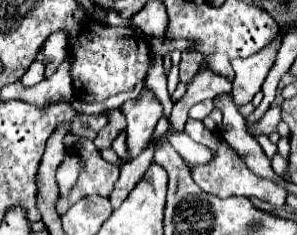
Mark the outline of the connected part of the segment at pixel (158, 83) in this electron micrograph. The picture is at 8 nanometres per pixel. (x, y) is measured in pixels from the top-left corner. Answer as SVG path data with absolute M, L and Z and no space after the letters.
M151 52L151 56L153 57L153 65L151 66L151 69L149 69L145 85L150 87L161 102L163 114L168 119L174 104L170 99L167 89L167 77L164 72L163 58L154 52Z

